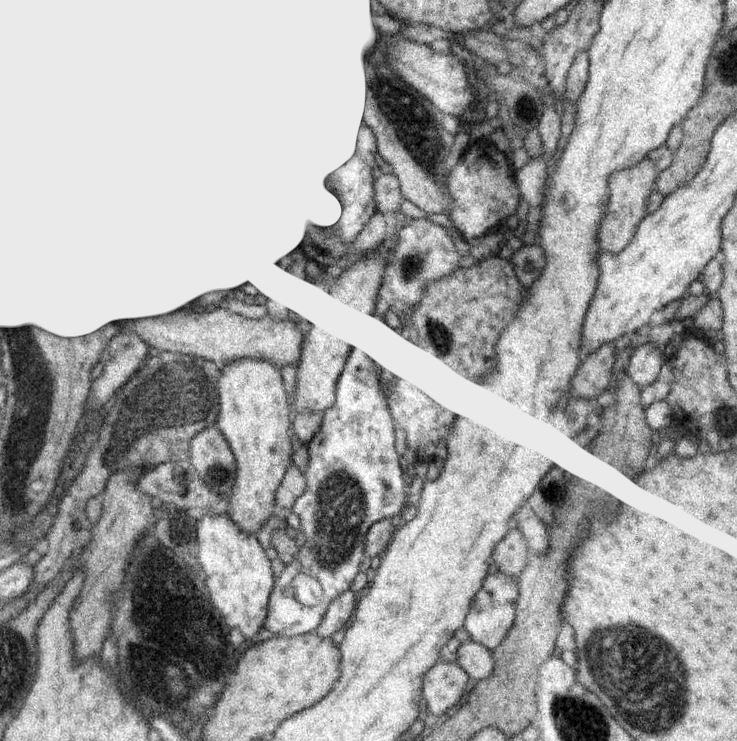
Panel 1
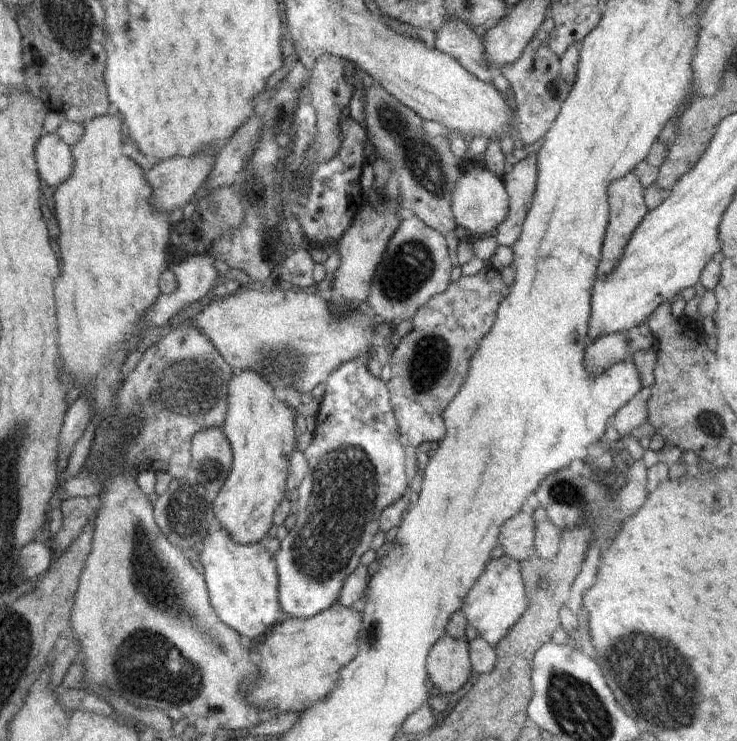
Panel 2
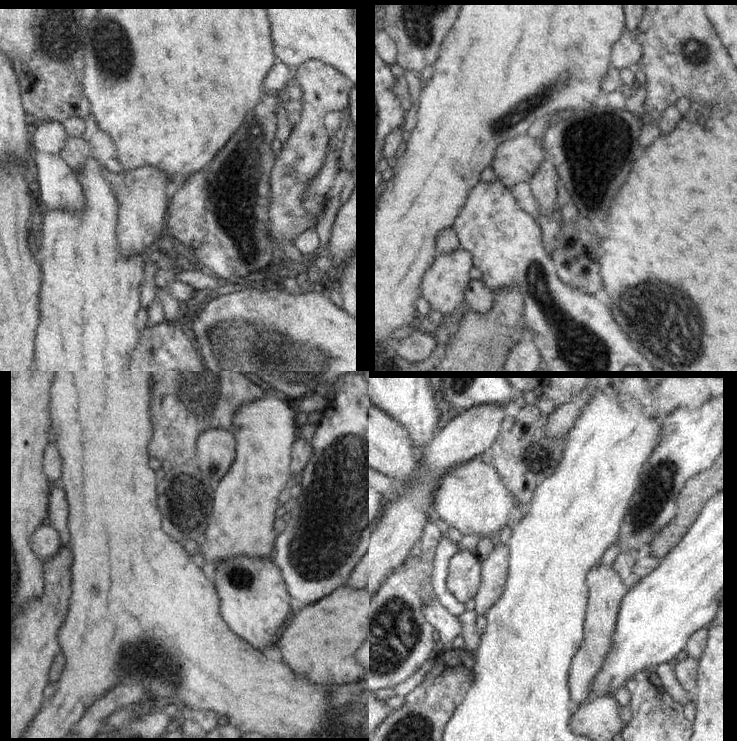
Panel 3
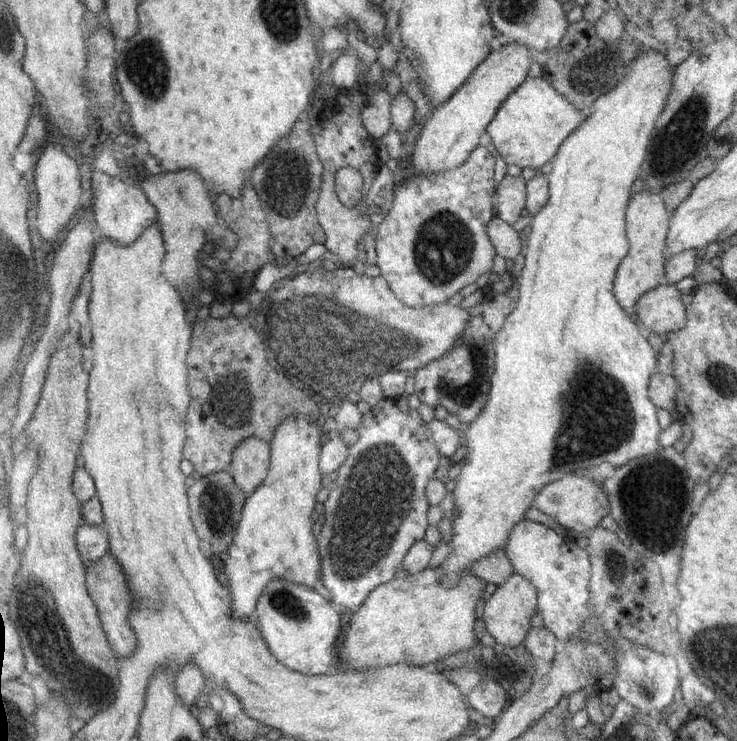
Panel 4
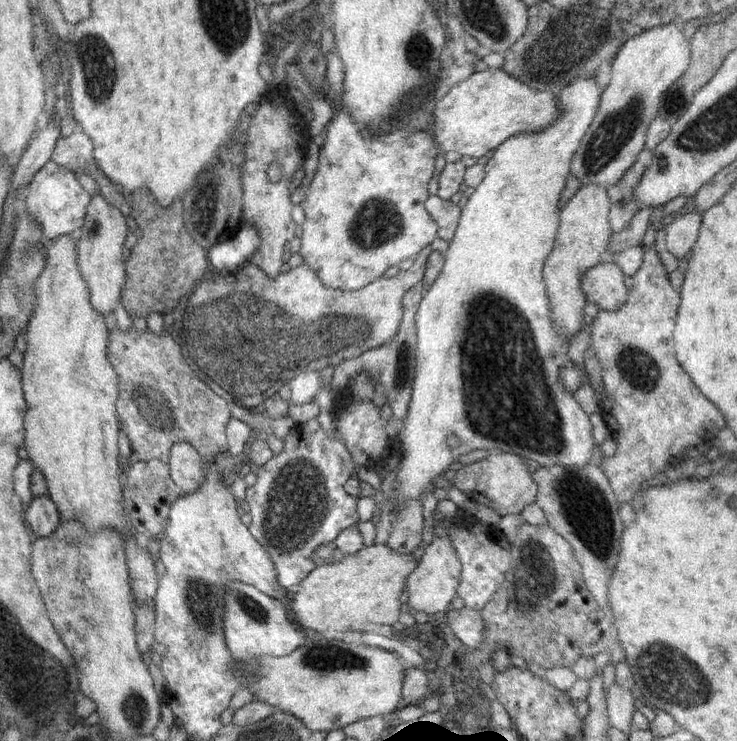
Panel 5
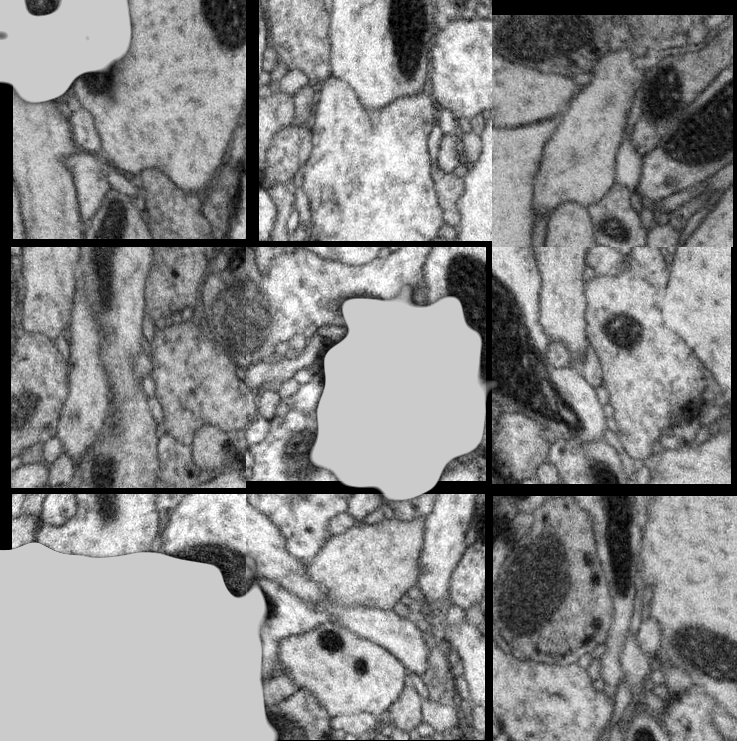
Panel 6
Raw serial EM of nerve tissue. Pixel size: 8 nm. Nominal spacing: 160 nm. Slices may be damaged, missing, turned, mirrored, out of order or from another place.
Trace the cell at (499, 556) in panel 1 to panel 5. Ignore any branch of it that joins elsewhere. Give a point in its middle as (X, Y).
(501, 484)

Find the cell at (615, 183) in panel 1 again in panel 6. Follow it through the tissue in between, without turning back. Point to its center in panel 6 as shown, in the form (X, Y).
(561, 248)

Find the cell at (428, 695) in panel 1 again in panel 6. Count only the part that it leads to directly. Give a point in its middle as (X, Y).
(446, 528)

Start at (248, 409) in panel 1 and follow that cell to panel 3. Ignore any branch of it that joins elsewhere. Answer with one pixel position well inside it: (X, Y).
(243, 519)

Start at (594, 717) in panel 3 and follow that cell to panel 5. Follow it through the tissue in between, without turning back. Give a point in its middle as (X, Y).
(603, 285)

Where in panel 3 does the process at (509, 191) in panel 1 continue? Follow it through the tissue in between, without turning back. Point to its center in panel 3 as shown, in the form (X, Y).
(464, 577)

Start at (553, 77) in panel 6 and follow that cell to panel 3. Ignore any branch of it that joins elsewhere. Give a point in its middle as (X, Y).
(473, 498)

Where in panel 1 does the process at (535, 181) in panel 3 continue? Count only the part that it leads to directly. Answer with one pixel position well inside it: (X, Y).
(536, 532)

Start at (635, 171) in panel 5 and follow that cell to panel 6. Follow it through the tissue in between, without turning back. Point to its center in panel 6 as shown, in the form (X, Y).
(619, 229)

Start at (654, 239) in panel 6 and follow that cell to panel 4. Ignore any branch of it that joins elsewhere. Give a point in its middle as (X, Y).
(735, 263)

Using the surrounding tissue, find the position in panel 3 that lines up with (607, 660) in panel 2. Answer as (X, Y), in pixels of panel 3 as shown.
(605, 294)

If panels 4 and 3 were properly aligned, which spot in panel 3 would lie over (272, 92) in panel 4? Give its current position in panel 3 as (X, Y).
(233, 103)

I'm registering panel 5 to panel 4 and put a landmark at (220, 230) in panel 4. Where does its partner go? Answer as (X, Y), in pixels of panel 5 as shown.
(143, 223)

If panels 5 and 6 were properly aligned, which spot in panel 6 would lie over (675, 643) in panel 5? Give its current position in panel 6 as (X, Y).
(697, 613)

